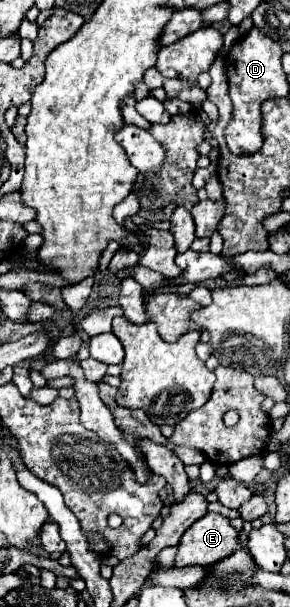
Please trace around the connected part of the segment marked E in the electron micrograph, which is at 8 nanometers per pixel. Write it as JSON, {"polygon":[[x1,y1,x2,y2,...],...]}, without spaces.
{"polygon":[[206,513,184,531,176,553,176,567,206,567,234,553,236,547,238,531,230,525,230,519,220,513]]}

